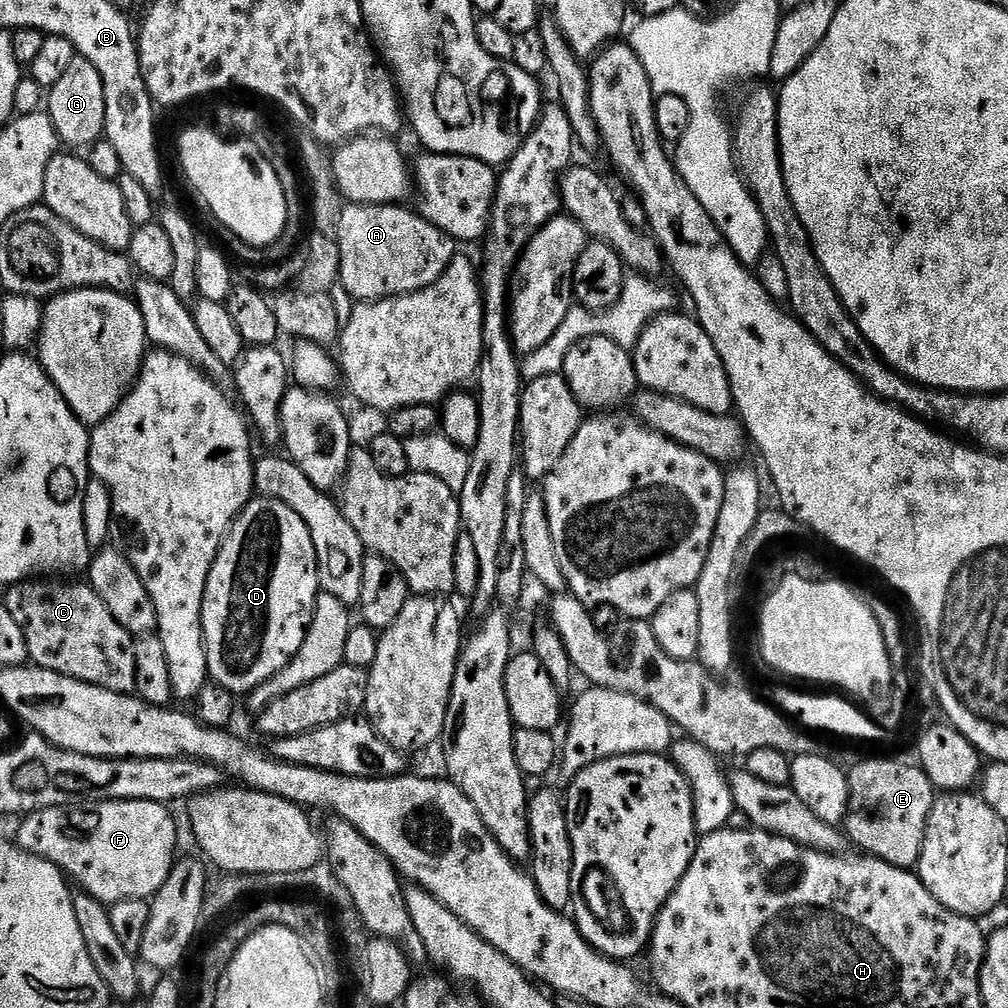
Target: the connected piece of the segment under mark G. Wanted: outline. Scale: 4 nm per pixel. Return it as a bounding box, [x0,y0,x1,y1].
[46,55,106,149]

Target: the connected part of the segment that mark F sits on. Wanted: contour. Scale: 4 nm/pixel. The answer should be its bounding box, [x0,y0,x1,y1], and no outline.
[14,800,178,906]

